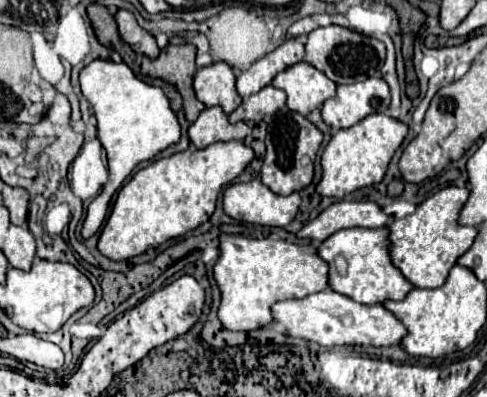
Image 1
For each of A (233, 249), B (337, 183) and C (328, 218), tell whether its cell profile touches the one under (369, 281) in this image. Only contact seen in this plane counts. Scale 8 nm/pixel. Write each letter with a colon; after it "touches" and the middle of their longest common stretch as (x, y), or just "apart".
A: touches (324, 262)
B: apart
C: touches (351, 227)

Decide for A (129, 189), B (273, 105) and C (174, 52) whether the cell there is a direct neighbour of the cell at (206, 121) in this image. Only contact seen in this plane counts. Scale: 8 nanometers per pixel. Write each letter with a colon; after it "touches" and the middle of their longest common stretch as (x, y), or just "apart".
A: touches (217, 142)
B: touches (230, 121)
C: touches (198, 115)

